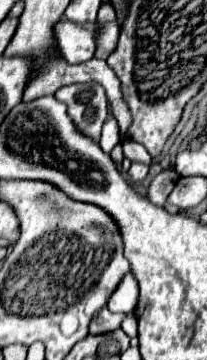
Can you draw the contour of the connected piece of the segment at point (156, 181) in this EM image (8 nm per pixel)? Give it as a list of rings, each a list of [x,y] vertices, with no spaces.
[[[174,170],[162,171],[151,182],[148,188],[148,198],[150,201],[158,206],[166,208],[171,214],[176,214],[180,210],[174,205],[165,204],[165,200],[169,193],[173,190],[179,176]]]

